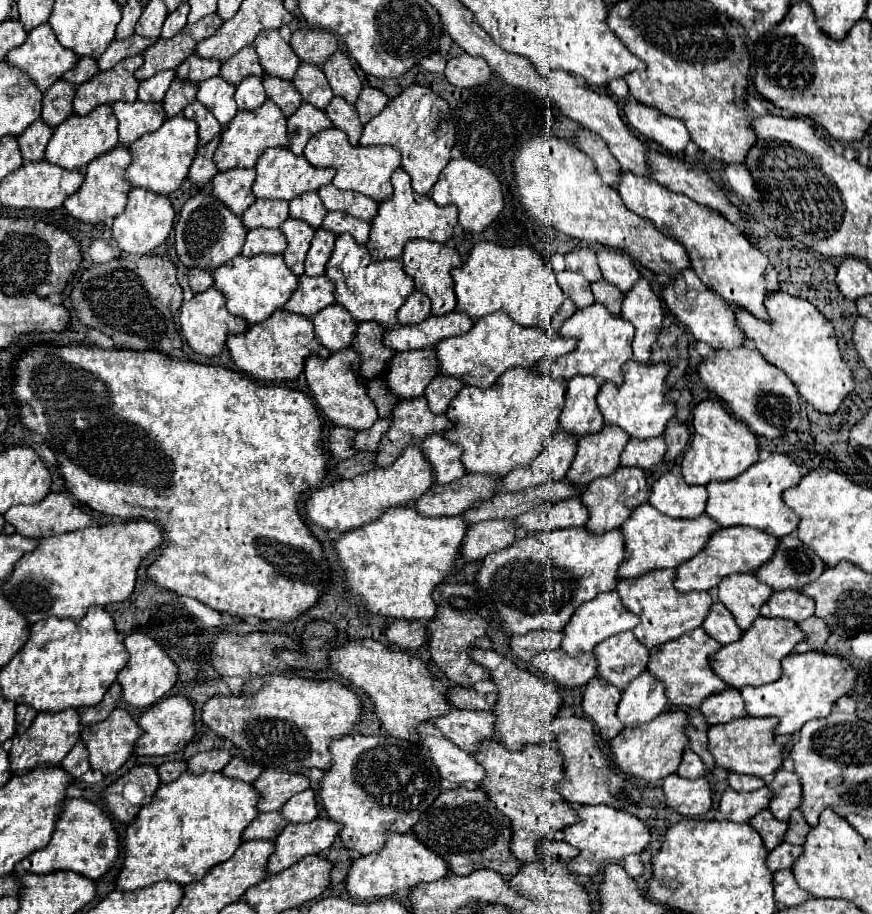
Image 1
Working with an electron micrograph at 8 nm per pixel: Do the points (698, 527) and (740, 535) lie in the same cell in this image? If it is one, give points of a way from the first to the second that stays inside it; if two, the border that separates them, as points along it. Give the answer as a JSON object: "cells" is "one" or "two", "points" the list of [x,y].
{"cells":"two","points":[[674,569],[680,566],[681,562],[685,562],[685,560],[698,554],[705,547],[709,536],[712,536],[713,532],[719,530],[720,527]]}

